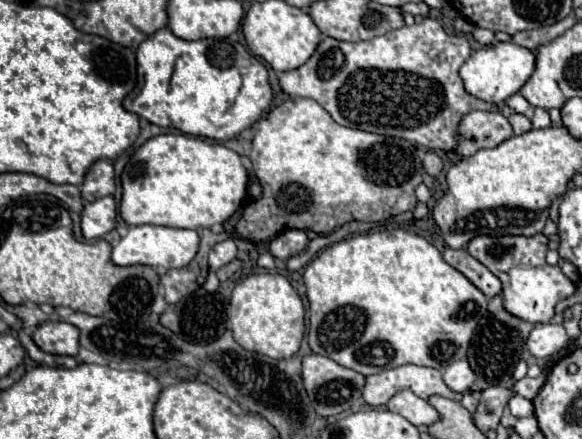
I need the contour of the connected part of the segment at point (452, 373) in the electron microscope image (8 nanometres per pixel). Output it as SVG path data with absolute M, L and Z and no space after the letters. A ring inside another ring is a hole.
M466 360L452 362L452 366L444 370L444 382L448 382L448 386L456 392L466 392L474 384L474 380L476 380L476 372L470 368Z

